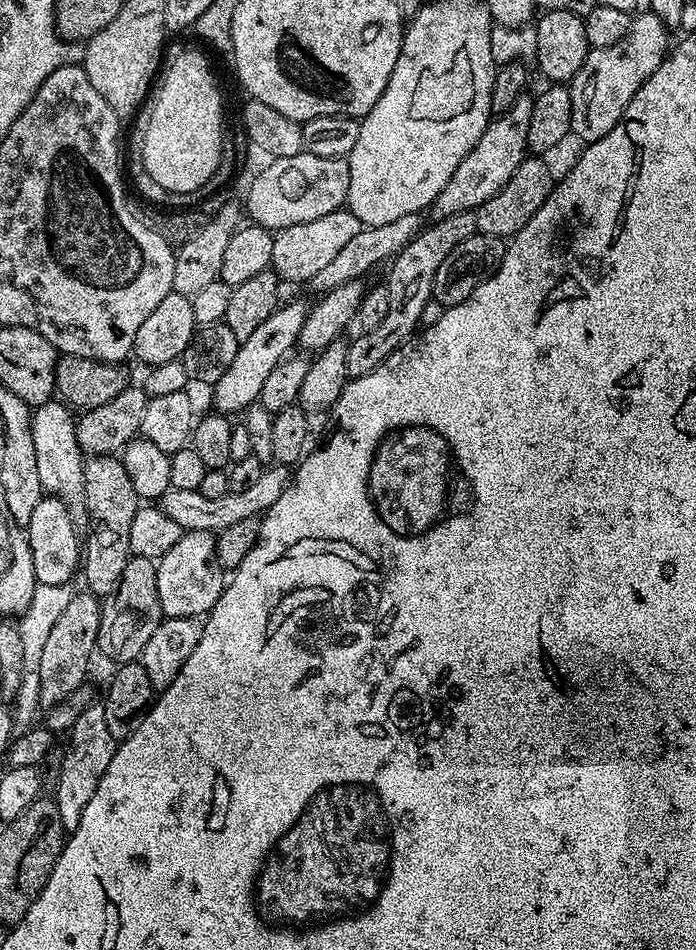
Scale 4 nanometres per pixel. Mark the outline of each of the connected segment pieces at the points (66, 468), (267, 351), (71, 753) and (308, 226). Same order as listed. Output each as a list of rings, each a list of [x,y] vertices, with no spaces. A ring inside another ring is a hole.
[[[53,398],[35,405],[30,434],[34,436],[34,458],[38,461],[38,482],[49,496],[55,496],[68,508],[77,536],[88,535],[88,503],[86,502],[86,457],[80,451],[76,437],[77,417],[68,404]]]
[[[300,300],[281,303],[262,326],[257,326],[250,333],[250,338],[241,340],[238,354],[234,354],[234,363],[228,367],[226,374],[218,378],[218,382],[211,389],[212,396],[216,399],[215,411],[220,414],[243,413],[251,404],[259,401],[262,394],[262,385],[266,377],[273,372],[274,366],[282,362],[297,347],[302,330],[302,322],[306,322],[309,305]],[[293,347],[293,348],[292,348]],[[292,348],[292,349],[291,349]]]
[[[94,702],[78,714],[78,722],[67,733],[66,751],[62,762],[62,778],[58,778],[58,786],[54,799],[58,806],[58,814],[62,818],[65,830],[71,830],[82,822],[82,810],[94,798],[94,790],[98,790],[98,782],[102,774],[106,774],[106,766],[110,766],[110,758],[114,758],[118,741],[110,734],[110,726],[106,726],[106,710],[103,703]]]
[[[344,208],[334,210],[330,214],[322,214],[322,218],[314,218],[314,222],[302,222],[298,226],[286,226],[273,235],[274,250],[272,251],[271,271],[281,281],[292,284],[311,282],[318,270],[326,267],[330,261],[342,251],[342,246],[360,232],[362,225],[354,214]]]

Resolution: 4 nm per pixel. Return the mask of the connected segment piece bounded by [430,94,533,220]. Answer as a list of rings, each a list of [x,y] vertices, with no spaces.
[[[525,94],[518,102],[514,102],[514,106],[510,106],[510,110],[493,115],[482,138],[478,138],[474,150],[470,150],[470,154],[462,158],[458,170],[454,170],[450,182],[446,182],[446,186],[432,204],[430,212],[435,219],[441,220],[450,214],[473,211],[482,206],[486,198],[494,198],[494,194],[498,194],[498,190],[502,190],[502,186],[510,182],[514,170],[518,170],[528,152],[532,101],[533,97]]]

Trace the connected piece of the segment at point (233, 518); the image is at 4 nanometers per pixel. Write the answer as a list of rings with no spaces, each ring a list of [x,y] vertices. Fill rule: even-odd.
[[[284,466],[265,467],[262,478],[258,478],[254,486],[238,492],[227,492],[222,498],[205,498],[202,493],[194,490],[178,490],[171,487],[165,496],[160,497],[158,507],[161,512],[170,518],[173,525],[184,531],[206,530],[213,534],[219,534],[226,530],[226,526],[235,526],[237,522],[243,522],[246,518],[260,518],[268,511],[278,498],[282,498],[282,490],[286,490],[290,483],[290,472]]]

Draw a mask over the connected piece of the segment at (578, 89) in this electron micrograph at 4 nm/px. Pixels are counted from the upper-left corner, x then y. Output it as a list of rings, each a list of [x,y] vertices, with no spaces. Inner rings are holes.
[[[644,10],[633,15],[630,30],[626,30],[626,38],[622,38],[622,42],[589,51],[586,62],[582,62],[578,74],[570,82],[573,137],[581,136],[584,142],[591,142],[610,134],[610,130],[618,126],[634,94],[638,94],[646,78],[650,78],[650,74],[662,66],[664,57],[669,55],[668,36],[670,29],[662,22],[662,18],[650,10]]]

